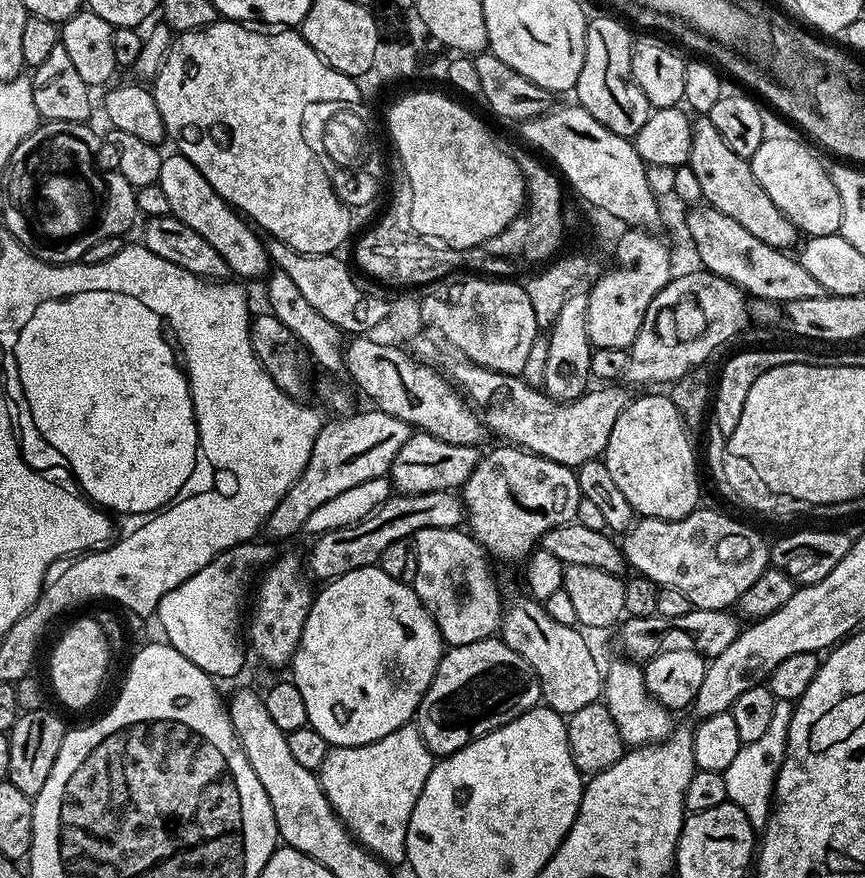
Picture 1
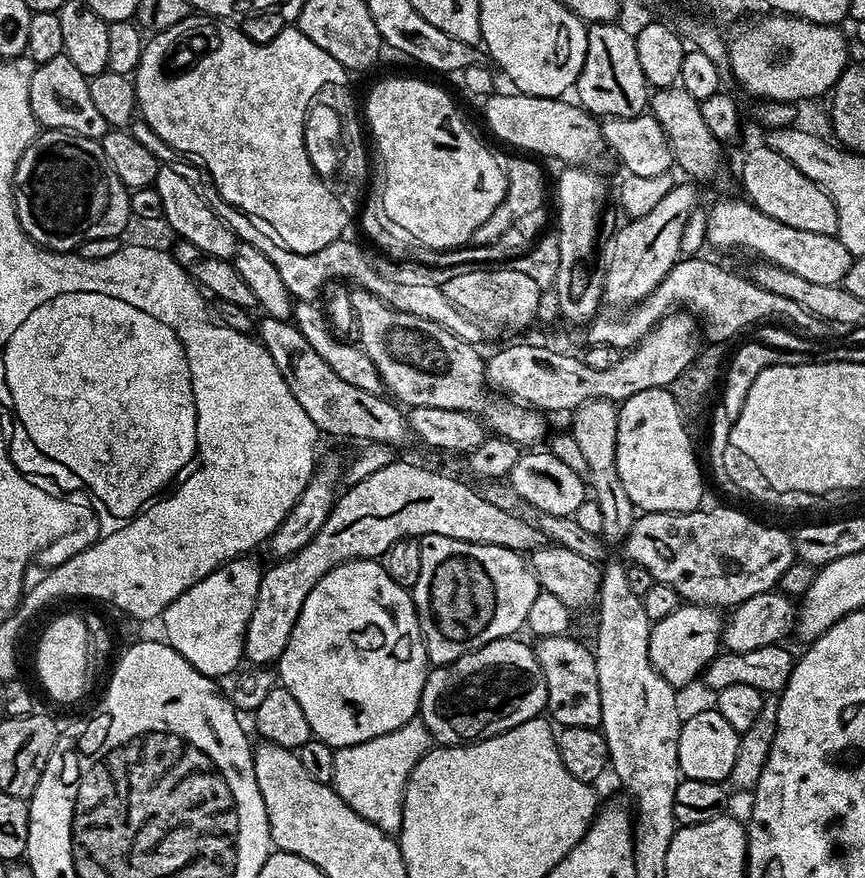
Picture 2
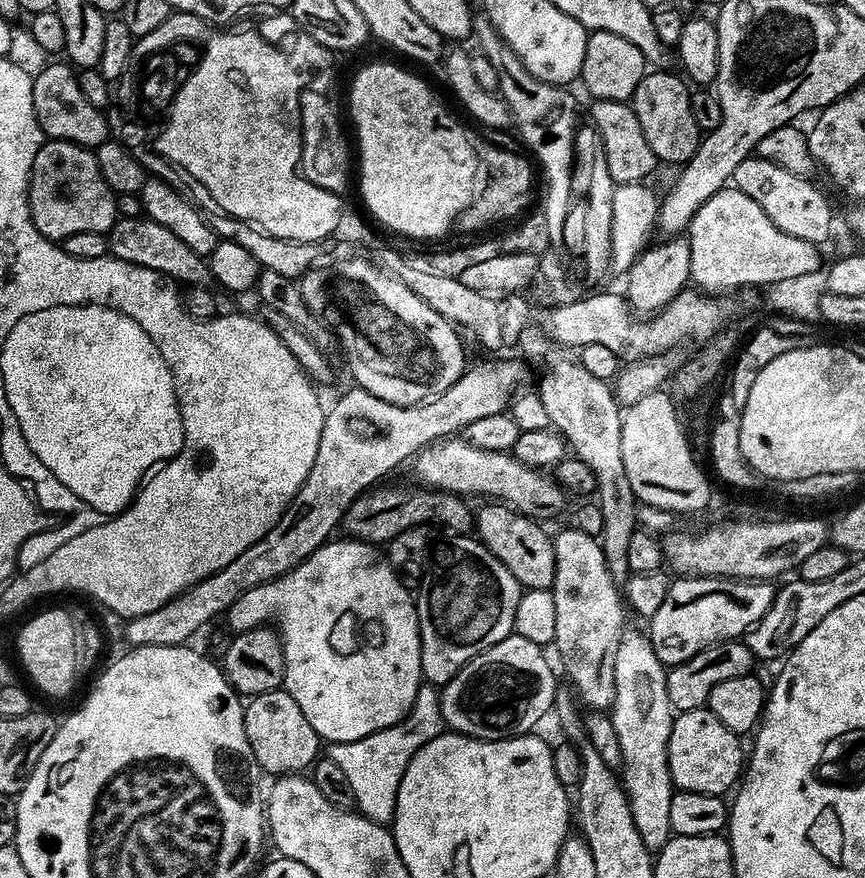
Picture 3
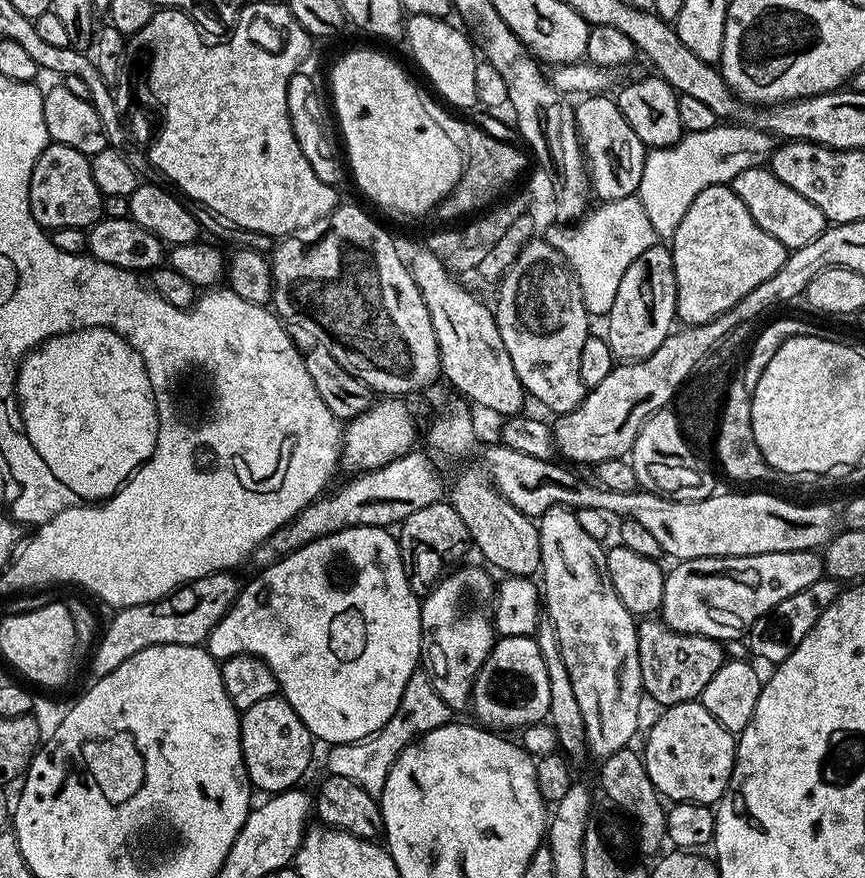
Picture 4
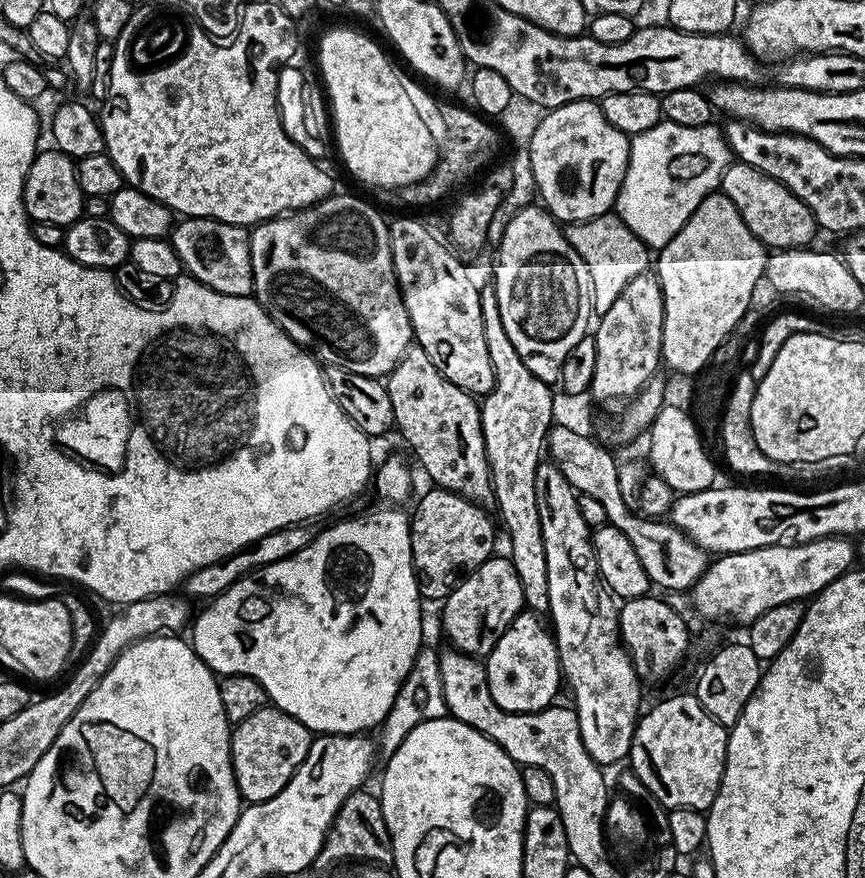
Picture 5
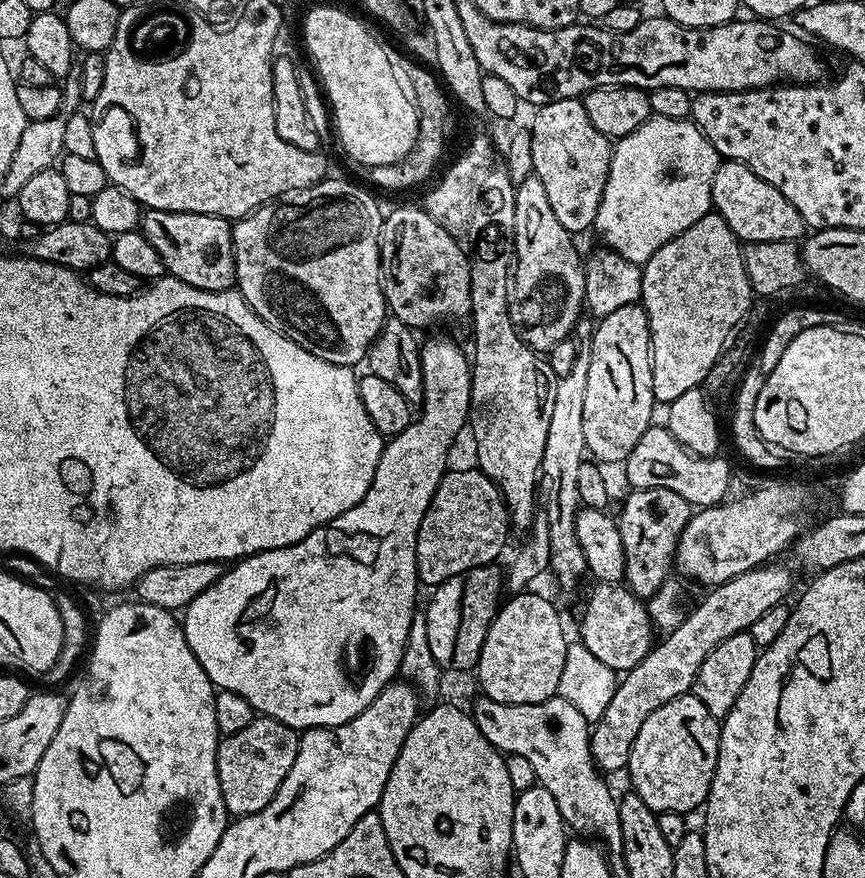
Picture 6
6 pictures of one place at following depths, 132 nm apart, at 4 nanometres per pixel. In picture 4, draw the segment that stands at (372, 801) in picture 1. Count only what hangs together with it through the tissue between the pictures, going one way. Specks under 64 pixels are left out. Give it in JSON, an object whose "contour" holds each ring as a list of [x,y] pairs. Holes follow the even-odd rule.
{"contour":[[[422,670],[410,674],[410,682],[406,682],[406,690],[402,690],[402,702],[398,702],[398,710],[372,736],[364,740],[355,740],[352,744],[334,744],[327,749],[328,769],[334,776],[350,778],[350,782],[362,786],[366,794],[379,798],[386,786],[386,778],[394,766],[396,759],[411,746],[412,741],[419,740],[430,730],[449,723],[450,710],[442,698],[438,698],[438,690],[434,690],[434,682]]]}

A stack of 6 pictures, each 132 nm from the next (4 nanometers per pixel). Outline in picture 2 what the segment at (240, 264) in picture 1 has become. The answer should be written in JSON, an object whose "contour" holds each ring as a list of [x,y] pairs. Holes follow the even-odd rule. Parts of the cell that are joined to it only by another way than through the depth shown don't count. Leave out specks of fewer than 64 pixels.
{"contour":[[[161,167],[154,187],[162,198],[163,223],[177,232],[179,239],[192,243],[205,257],[231,261],[236,254],[236,235],[222,222],[211,203],[200,197],[200,192],[176,168]]]}

